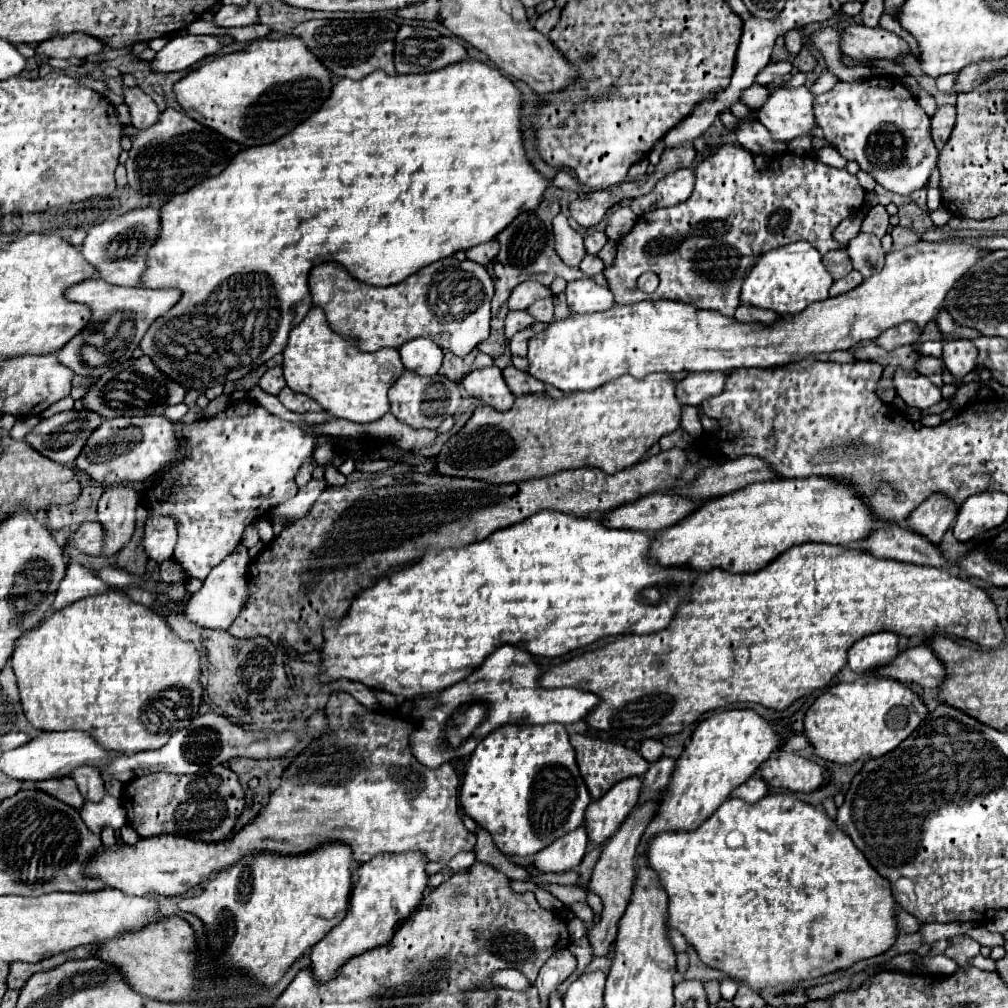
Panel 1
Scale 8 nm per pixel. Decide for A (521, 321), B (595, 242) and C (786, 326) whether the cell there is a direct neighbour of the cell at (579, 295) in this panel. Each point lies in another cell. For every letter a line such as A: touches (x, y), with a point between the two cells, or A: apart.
A: apart
B: apart
C: touches (593, 312)

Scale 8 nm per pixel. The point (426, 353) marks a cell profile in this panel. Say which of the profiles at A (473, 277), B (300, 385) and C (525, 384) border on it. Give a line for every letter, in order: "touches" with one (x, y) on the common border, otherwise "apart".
A: touches (427, 338)
B: touches (401, 359)
C: apart

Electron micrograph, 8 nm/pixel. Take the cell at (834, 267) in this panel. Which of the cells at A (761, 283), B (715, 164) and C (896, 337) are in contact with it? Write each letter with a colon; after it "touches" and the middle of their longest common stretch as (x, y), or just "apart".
A: touches (826, 269)
B: touches (832, 250)
C: apart

